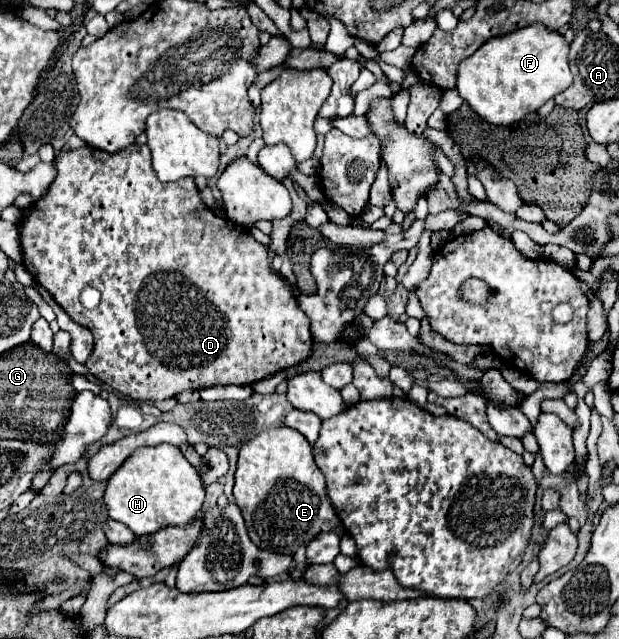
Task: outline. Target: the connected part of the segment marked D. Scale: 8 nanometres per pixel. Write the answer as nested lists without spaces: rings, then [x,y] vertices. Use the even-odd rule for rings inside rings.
[[[131,144],[119,152],[107,154],[99,148],[83,146],[77,150],[57,150],[55,152],[55,168],[57,176],[49,190],[33,202],[29,208],[23,210],[23,216],[17,224],[19,230],[19,242],[23,252],[23,266],[33,276],[33,280],[43,286],[55,302],[81,326],[89,328],[95,338],[95,348],[85,366],[95,374],[99,380],[107,382],[113,390],[121,392],[123,396],[129,396],[133,400],[167,400],[173,398],[185,390],[201,390],[215,384],[253,384],[257,380],[269,378],[279,370],[291,368],[299,364],[301,360],[311,356],[313,350],[313,338],[309,332],[309,318],[299,308],[297,300],[293,298],[291,286],[271,270],[271,258],[263,244],[259,244],[249,230],[241,226],[231,224],[229,220],[217,218],[201,200],[199,190],[195,186],[195,178],[181,178],[171,184],[163,184],[157,180],[153,168],[151,168],[151,156],[147,146]],[[93,286],[101,292],[101,302],[97,308],[87,310],[79,302],[79,294],[83,288]]]

